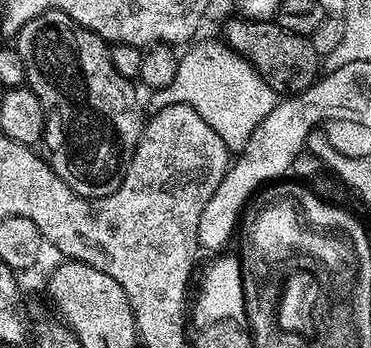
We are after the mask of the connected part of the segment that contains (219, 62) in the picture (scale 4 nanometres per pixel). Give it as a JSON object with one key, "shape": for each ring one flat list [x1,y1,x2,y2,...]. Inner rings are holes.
{"shape":[[223,40,200,41,193,41,185,49,189,50,184,55,182,53,179,55,174,80,170,80,170,84,166,84,151,95,153,107,182,104,194,108,194,112,198,112,198,116,202,116,202,120,206,120,206,124,210,124,210,128,214,128,214,132,218,132,218,136,222,136,228,151,239,152,246,148,250,136,254,136,254,128,258,128,258,124,262,124,262,120,266,120,266,116,270,116,270,112,277,104,278,95,272,91,270,84,266,84,263,76,252,67,251,62,236,53,227,42]]}

